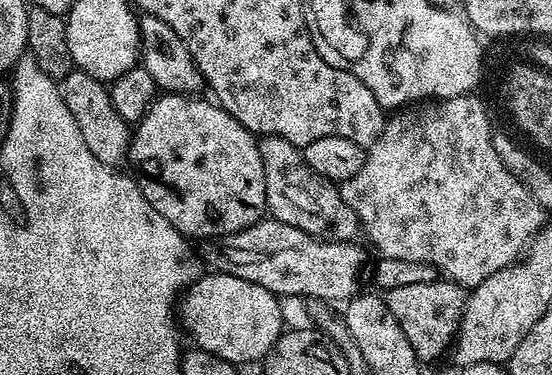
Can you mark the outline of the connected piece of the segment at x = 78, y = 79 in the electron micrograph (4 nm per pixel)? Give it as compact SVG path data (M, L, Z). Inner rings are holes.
M75 69L61 76L60 90L64 105L68 105L68 113L72 113L72 117L76 117L76 125L80 125L80 137L84 137L84 145L88 145L88 149L92 149L92 153L106 167L117 168L118 163L125 164L130 153L132 127L124 121L124 117L120 117L120 113L116 113L107 84Z

